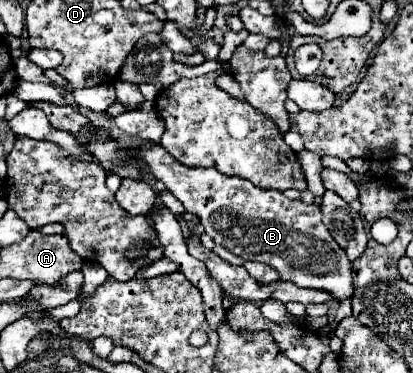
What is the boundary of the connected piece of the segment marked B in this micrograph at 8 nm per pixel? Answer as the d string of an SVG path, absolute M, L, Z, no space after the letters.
M146 144L140 148L148 172L166 184L188 212L200 218L206 234L244 260L266 262L280 272L280 280L330 292L338 302L352 298L352 262L334 242L322 222L320 206L290 200L278 190L260 190L252 182L232 178L216 168L188 168L176 162L162 146Z

